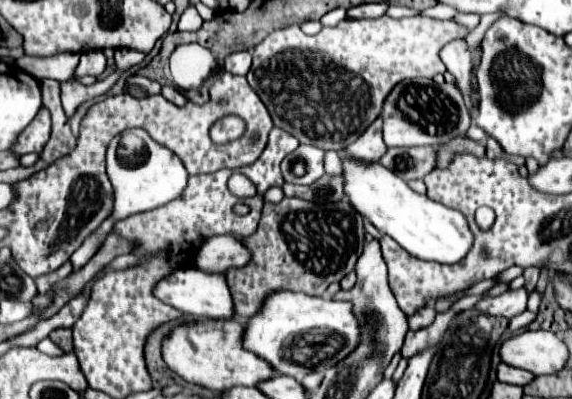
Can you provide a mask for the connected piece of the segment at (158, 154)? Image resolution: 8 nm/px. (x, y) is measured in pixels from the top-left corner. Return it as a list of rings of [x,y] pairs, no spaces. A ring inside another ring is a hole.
[[[127,129],[109,143],[107,175],[109,175],[113,191],[115,191],[113,213],[73,253],[73,257],[71,257],[73,269],[81,269],[97,253],[97,249],[101,247],[101,241],[105,241],[107,233],[111,233],[111,229],[117,221],[121,221],[129,215],[135,215],[135,213],[157,209],[157,207],[177,199],[183,193],[183,189],[187,185],[187,177],[189,177],[181,159],[175,153],[171,153],[167,147],[155,143],[143,129]]]

